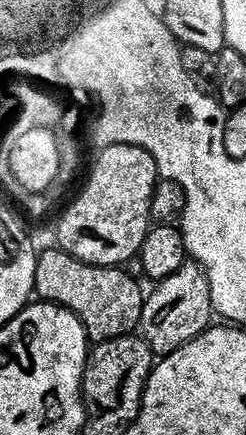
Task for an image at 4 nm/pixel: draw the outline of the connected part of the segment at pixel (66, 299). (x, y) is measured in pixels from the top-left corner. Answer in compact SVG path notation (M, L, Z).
M59 249L41 254L36 261L35 294L45 303L56 303L74 313L93 344L123 339L139 328L146 298L140 285L121 268L83 263Z

